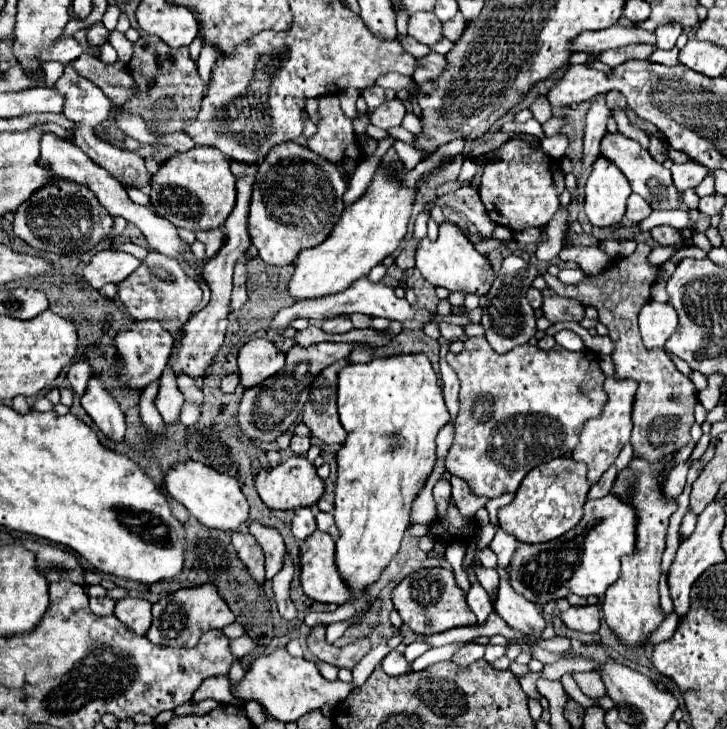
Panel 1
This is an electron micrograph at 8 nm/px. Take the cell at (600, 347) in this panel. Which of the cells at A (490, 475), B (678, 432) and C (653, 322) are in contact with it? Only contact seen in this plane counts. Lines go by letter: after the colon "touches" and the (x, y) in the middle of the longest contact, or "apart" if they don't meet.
A: touches (593, 351)
B: touches (613, 343)
C: apart

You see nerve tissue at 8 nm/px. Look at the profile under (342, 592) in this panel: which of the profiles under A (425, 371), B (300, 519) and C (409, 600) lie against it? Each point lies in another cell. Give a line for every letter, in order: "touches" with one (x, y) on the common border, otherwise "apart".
A: touches (338, 569)
B: touches (309, 536)
C: apart

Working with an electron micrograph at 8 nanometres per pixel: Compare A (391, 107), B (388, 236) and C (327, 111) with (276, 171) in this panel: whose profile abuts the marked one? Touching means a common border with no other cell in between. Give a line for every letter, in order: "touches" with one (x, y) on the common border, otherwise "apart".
A: apart
B: touches (323, 240)
C: touches (328, 161)

